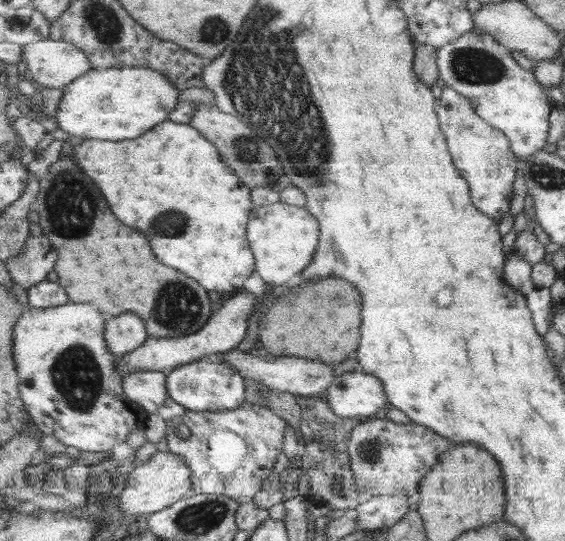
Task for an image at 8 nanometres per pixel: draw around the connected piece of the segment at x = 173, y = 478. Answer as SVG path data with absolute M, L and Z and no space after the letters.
M164 447L131 471L128 484L118 495L119 507L127 515L145 515L162 512L183 498L191 497L194 491L191 468L182 455L168 451Z

